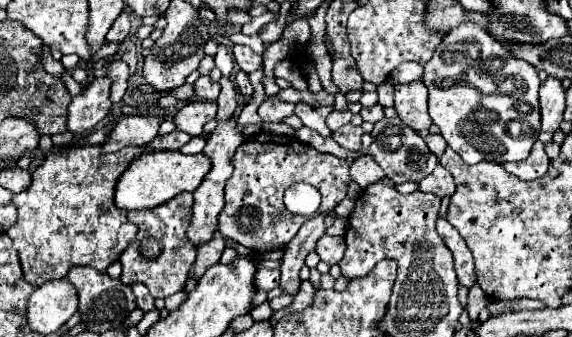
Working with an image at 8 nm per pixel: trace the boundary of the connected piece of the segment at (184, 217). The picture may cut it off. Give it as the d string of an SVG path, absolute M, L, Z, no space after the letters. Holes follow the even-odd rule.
M180 193L180 195L176 195L176 199L170 199L168 203L154 207L152 211L130 211L128 221L138 227L138 233L136 233L134 243L130 243L126 247L126 251L120 255L122 283L132 285L132 283L140 281L150 289L154 299L158 299L158 297L166 299L178 291L184 291L184 285L188 279L188 269L192 267L192 263L196 259L196 247L186 237L186 229L190 225L190 219L192 219L192 193ZM144 237L160 239L162 255L158 259L148 261L148 259L142 259L142 255L138 253L140 241Z

